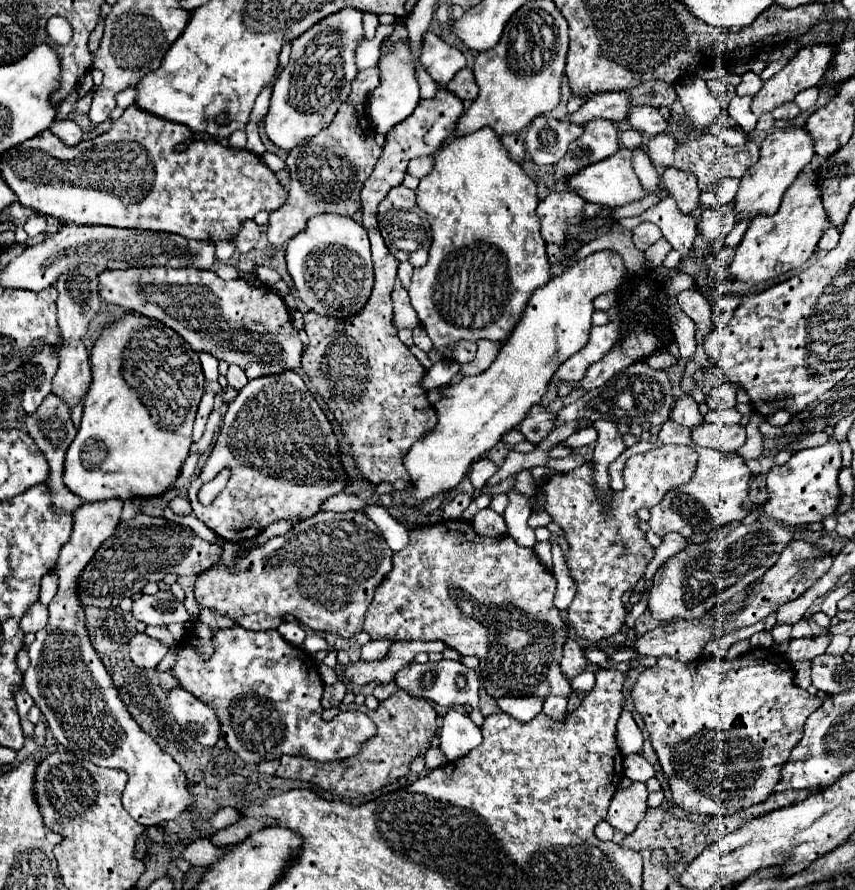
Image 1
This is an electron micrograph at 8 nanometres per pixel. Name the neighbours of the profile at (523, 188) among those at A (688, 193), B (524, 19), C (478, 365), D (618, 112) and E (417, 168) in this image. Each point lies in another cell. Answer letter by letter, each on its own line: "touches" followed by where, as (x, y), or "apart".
A: apart
B: touches (478, 130)
C: touches (490, 339)
D: apart
E: touches (430, 170)

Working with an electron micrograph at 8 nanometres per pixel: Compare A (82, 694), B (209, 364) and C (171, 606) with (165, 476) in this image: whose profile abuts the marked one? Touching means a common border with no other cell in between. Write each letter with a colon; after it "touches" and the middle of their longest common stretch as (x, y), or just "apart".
A: touches (105, 500)
B: touches (201, 366)
C: apart

